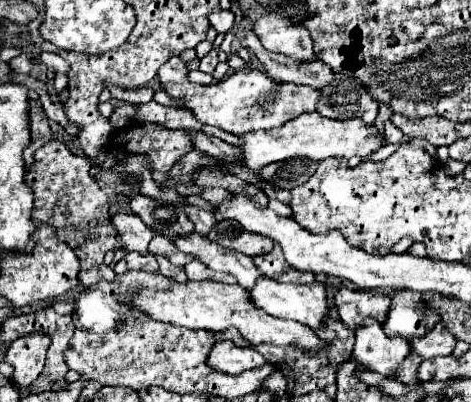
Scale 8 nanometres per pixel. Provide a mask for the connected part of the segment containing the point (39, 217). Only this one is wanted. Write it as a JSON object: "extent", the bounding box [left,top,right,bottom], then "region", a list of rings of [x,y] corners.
{"extent":[26,141,120,287],"region":[[[48,141],[34,153],[34,167],[26,175],[26,183],[34,191],[34,223],[52,223],[60,235],[58,239],[72,247],[80,259],[78,279],[86,287],[116,277],[114,269],[104,263],[104,255],[120,241],[118,233],[108,225],[108,197],[90,177],[88,169],[90,161],[86,157],[76,157],[62,141]]]}

